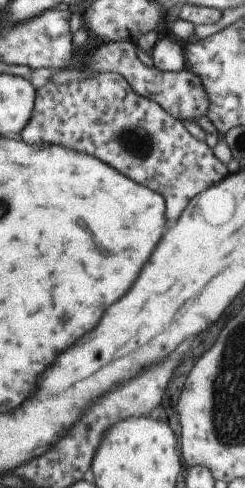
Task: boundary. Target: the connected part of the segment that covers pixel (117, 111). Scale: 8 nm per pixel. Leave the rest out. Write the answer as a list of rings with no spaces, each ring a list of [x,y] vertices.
[[[114,72],[95,73],[68,83],[47,81],[35,90],[31,116],[18,137],[20,135],[28,145],[60,145],[76,153],[98,157],[104,165],[122,173],[130,181],[160,195],[166,203],[164,217],[168,221],[178,219],[178,213],[182,213],[182,207],[186,207],[192,197],[228,174],[225,165],[213,156],[212,150],[204,142],[190,136],[180,120],[172,117],[157,103],[134,93],[125,77]]]

